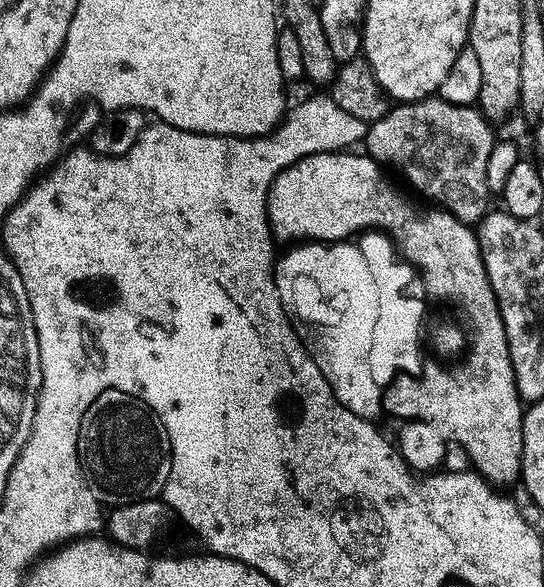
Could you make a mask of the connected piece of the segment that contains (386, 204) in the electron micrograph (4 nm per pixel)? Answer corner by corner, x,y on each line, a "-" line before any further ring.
345,150
343,152
323,152
322,154
314,154
302,158
298,162
294,162
286,170
282,170
282,174
278,174
272,183
272,189
268,192
268,223
272,225
272,234
277,241
290,240
288,242
337,242
347,240
355,237
357,234
363,234
369,230
383,230
385,233
391,235
393,241
398,245
398,251
413,268
416,269
419,277
424,282
424,291
429,297
433,296
436,300
449,300
452,304
457,304
458,307
464,311
464,316
468,319
467,331
470,333
470,347
467,349
468,361
465,362
461,368
456,368
453,372
443,372
442,369
436,368
429,374
425,380
415,380
415,375
400,374
396,379
388,385
383,391
383,411
389,412
409,412
407,415
414,420
421,420
430,426
437,428
439,432
445,436
449,441
458,443
466,448
466,453
469,454
471,460
471,467
479,472
489,484
493,486
501,486
500,484
512,484
521,479
520,475
520,459
522,458
522,422
524,421
524,413
526,411
525,405
520,405
522,400
522,393
516,383
516,375
514,374
514,366
510,358
510,346
506,338
506,326
504,325
504,314
501,312
494,290
490,286
490,278
486,274
486,266
482,262
482,254
480,253
480,243
476,237
476,232
473,231
469,225
464,224
458,218
454,218
454,214
444,211
439,206
429,207
428,220
424,217
424,212
420,208
415,208
406,197
400,192
395,192
394,189
388,185
388,180
383,176
381,165
377,164
371,156
361,154
355,156
357,153
352,150

